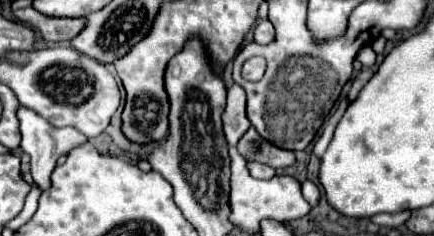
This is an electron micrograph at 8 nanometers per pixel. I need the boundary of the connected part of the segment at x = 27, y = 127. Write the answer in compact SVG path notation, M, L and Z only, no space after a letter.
M26 107L18 109L18 119L20 119L20 133L22 133L22 143L20 143L19 150L32 157L30 159L32 179L34 179L34 183L40 191L46 191L52 185L50 175L56 167L56 159L60 155L68 153L72 147L78 147L80 143L86 143L88 139L84 135L80 135L80 131L76 131L74 127L62 127L62 129L52 127L46 119L40 119L40 115L36 115L34 111L28 111Z

